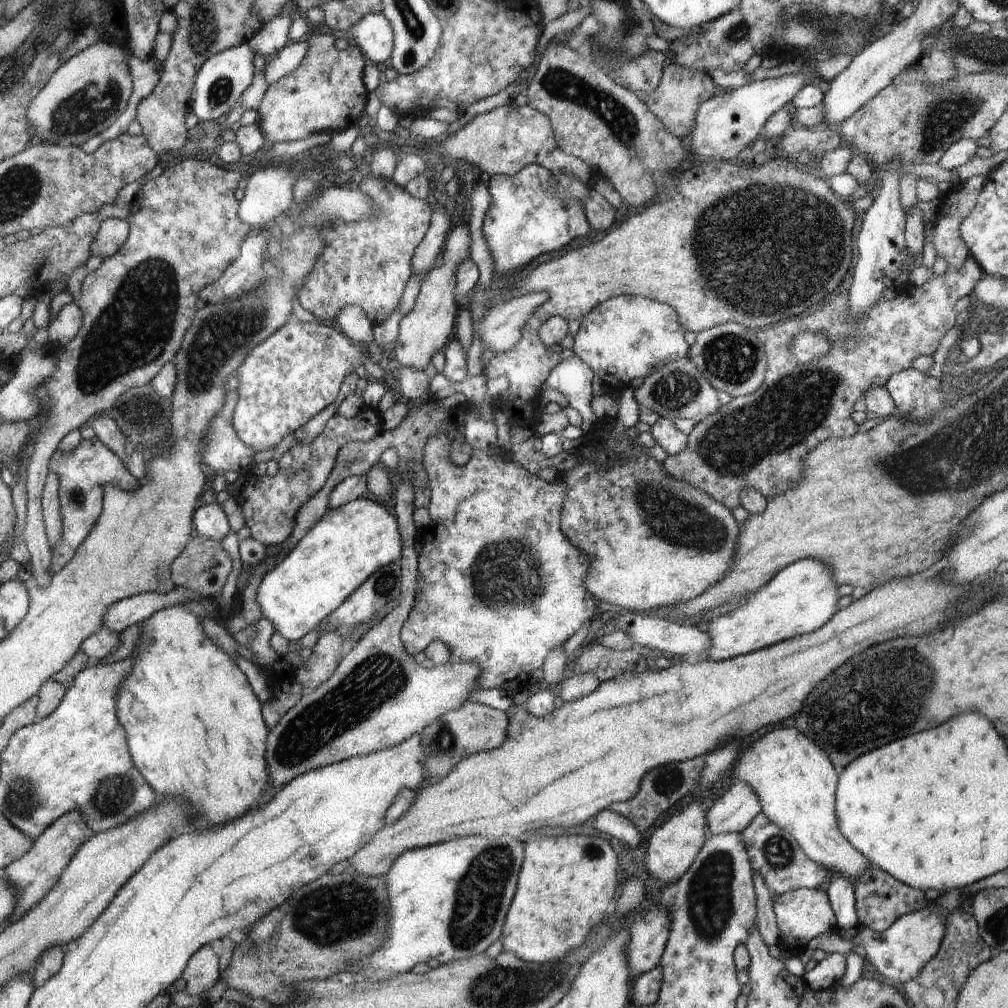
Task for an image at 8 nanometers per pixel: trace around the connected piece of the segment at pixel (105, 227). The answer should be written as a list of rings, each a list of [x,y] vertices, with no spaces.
[[[120,217],[116,219],[106,219],[98,229],[96,238],[90,245],[91,254],[102,258],[109,259],[116,254],[117,250],[122,248],[129,235],[129,224]]]

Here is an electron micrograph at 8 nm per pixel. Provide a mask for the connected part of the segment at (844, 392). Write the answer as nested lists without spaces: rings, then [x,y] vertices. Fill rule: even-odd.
[[[972,255],[964,259],[963,265],[959,266],[959,269],[953,269],[950,265],[947,266],[945,274],[933,276],[928,282],[921,286],[914,284],[905,284],[898,290],[896,297],[893,300],[887,300],[885,298],[880,299],[865,315],[859,315],[859,318],[854,321],[851,318],[849,312],[849,292],[846,290],[839,296],[836,296],[832,302],[819,307],[816,312],[809,312],[809,315],[804,317],[798,315],[792,319],[786,319],[779,323],[774,323],[772,326],[767,326],[760,329],[757,337],[762,341],[767,356],[767,369],[765,372],[765,379],[763,380],[762,386],[755,392],[745,397],[734,397],[727,405],[720,405],[716,412],[704,420],[697,422],[694,425],[693,431],[687,436],[687,445],[684,447],[682,452],[677,455],[668,455],[665,460],[661,462],[662,470],[672,478],[677,478],[679,481],[695,486],[697,489],[703,490],[706,494],[709,494],[712,498],[716,499],[716,502],[723,504],[728,507],[728,510],[735,509],[741,506],[741,490],[751,489],[758,490],[760,494],[763,494],[766,500],[773,499],[778,495],[783,495],[785,491],[792,489],[802,478],[803,478],[803,467],[805,466],[804,459],[807,454],[814,450],[822,441],[826,439],[836,437],[843,439],[844,437],[852,436],[858,432],[858,427],[854,423],[852,418],[852,412],[854,411],[854,403],[858,398],[862,398],[866,391],[869,391],[873,387],[882,387],[885,382],[892,376],[892,374],[903,371],[904,369],[912,368],[912,362],[914,358],[921,354],[933,356],[938,350],[938,345],[944,335],[952,329],[956,324],[956,311],[954,311],[954,305],[962,296],[969,296],[974,286],[979,281],[982,273],[978,263],[972,258]],[[804,331],[810,331],[813,333],[825,333],[831,345],[829,346],[828,352],[823,354],[817,361],[810,364],[800,364],[791,354],[790,345],[794,340],[794,337],[803,333]],[[849,334],[858,335],[861,342],[853,351],[848,351],[845,348],[845,340],[849,337]]]

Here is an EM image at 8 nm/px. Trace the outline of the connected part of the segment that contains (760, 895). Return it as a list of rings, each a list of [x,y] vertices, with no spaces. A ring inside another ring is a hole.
[[[753,873],[753,885],[757,896],[757,929],[760,936],[768,947],[773,944],[780,946],[781,934],[773,911],[774,895],[771,894],[771,890],[764,884],[762,877],[758,873]]]

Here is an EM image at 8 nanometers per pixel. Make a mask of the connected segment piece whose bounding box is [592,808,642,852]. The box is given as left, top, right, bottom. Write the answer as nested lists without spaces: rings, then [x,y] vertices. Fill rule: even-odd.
[[[609,808],[599,812],[596,815],[596,820],[592,824],[596,830],[599,830],[601,835],[606,835],[609,839],[612,837],[623,841],[627,846],[633,850],[641,851],[641,832],[637,826],[629,821],[628,818],[610,810]]]

